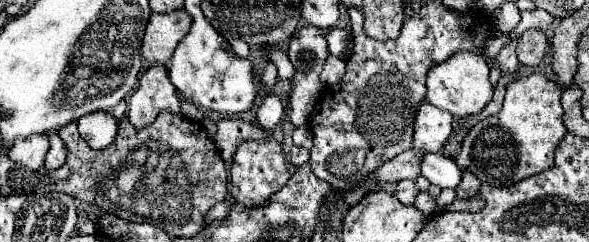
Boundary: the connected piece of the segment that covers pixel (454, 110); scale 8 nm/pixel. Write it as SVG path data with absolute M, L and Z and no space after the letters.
M456 52L446 62L440 62L440 64L436 64L436 68L430 68L426 86L428 86L426 102L434 104L436 108L448 110L456 120L480 112L492 100L492 92L494 92L494 88L488 80L486 60L472 52Z

